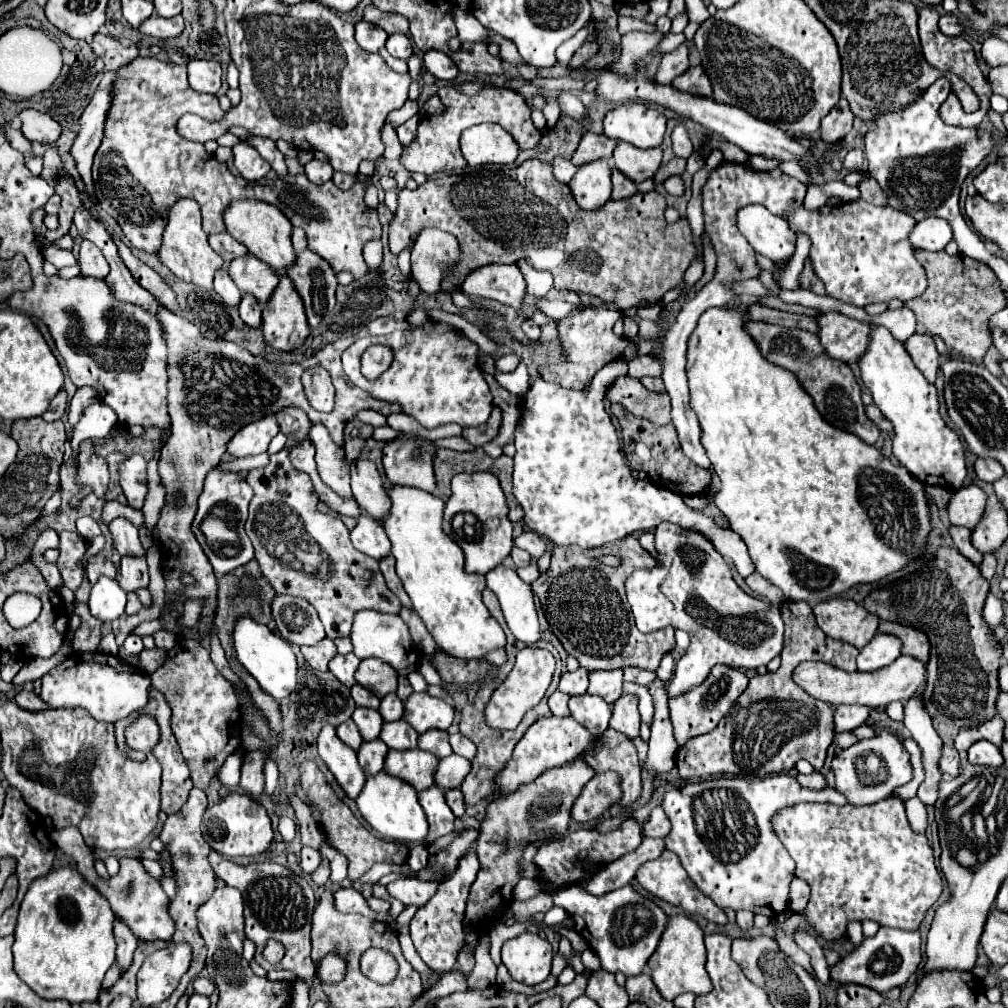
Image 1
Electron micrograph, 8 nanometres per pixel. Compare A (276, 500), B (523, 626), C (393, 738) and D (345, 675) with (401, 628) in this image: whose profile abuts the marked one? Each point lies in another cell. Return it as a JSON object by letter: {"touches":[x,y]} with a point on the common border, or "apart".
{"A":{"touches":[373,610]},"B":"apart","C":"apart","D":{"touches":[356,656]}}

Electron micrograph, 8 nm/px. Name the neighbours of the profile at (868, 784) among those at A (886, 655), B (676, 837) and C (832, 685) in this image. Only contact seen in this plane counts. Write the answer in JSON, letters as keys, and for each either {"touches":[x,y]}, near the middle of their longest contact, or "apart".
{"A":"apart","B":{"touches":[842,795]},"C":"apart"}

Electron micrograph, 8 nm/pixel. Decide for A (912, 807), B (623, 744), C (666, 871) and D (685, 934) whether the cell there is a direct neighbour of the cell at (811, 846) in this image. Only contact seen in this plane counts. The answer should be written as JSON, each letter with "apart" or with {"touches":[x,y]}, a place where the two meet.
{"A":{"touches":[909,821]},"B":"apart","C":"apart","D":"apart"}

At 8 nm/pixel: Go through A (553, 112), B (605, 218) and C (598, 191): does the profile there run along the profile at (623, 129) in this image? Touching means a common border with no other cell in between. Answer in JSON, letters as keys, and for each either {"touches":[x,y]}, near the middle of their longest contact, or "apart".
{"A":"apart","B":"apart","C":"apart"}

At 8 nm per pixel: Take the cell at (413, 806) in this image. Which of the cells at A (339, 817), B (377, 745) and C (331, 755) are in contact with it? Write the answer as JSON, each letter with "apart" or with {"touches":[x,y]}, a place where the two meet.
{"A":{"touches":[379,835]},"B":{"touches":[374,774]},"C":{"touches":[362,788]}}

